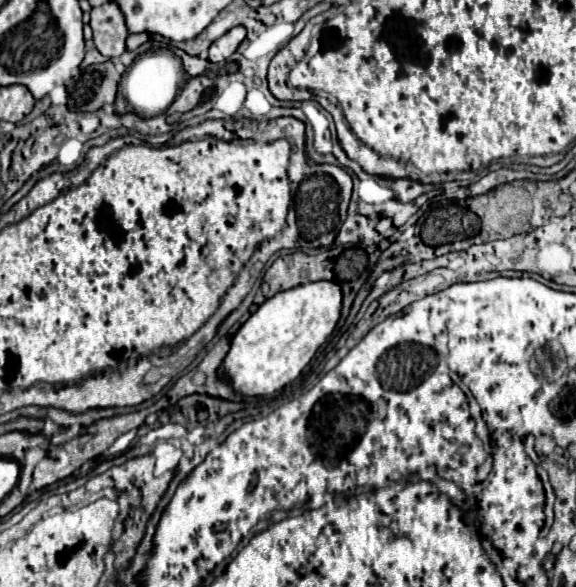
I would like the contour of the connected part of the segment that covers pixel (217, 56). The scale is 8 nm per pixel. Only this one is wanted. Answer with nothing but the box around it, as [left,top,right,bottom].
[208,27,246,63]

